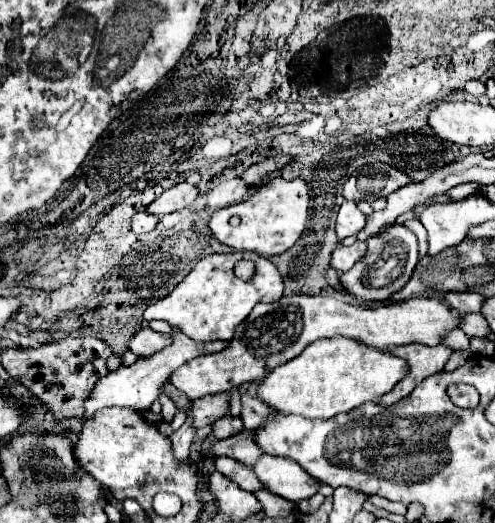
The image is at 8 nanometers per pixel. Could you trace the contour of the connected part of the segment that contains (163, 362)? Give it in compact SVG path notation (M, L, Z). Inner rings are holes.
M177 333L173 337L173 343L169 347L161 349L159 353L153 353L151 357L145 357L145 359L137 359L129 367L121 365L117 371L111 371L107 377L103 377L99 381L99 385L95 387L95 393L87 401L87 415L83 415L83 419L93 417L93 413L101 407L113 407L113 405L131 407L131 409L137 409L137 411L147 411L151 407L151 403L161 395L161 389L169 381L169 375L179 365L183 365L189 359L195 359L199 355L223 351L227 345L229 345L227 341L193 341L185 333Z

